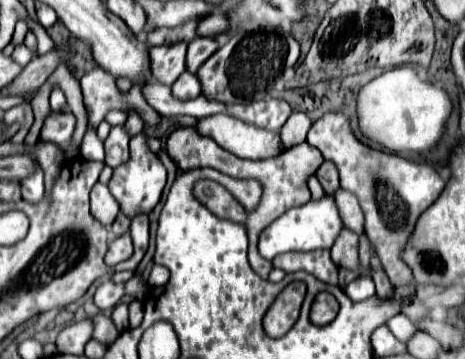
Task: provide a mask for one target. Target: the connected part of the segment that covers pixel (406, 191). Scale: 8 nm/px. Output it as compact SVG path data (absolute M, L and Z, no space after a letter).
M335 110L325 112L309 130L307 144L315 146L325 160L333 162L339 170L341 188L355 194L365 214L365 234L373 242L377 256L393 286L411 284L411 270L403 264L399 252L407 242L419 214L427 210L443 192L445 182L429 164L417 164L395 154L387 154L361 144L351 132L349 116Z

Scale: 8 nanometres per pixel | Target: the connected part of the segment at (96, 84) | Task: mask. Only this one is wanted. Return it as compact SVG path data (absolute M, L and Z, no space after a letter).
M93 68L79 82L83 90L83 102L89 108L89 120L93 126L99 126L99 122L111 108L123 108L125 112L129 108L135 108L147 124L159 126L161 116L147 104L147 100L139 96L135 88L131 88L129 94L121 94L115 86L115 80L111 80L111 76L103 72L103 68Z

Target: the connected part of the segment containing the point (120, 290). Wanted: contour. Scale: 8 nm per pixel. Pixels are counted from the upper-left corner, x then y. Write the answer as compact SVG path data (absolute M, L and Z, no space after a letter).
M107 278L97 286L95 304L97 304L99 310L115 308L117 302L123 298L123 294L125 294L125 286L123 284L115 284L111 278Z

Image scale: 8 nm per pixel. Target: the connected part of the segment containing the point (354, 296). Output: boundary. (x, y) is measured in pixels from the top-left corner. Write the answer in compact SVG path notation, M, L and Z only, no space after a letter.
M363 276L363 282L351 282L351 284L347 284L345 294L353 302L363 302L363 300L371 298L371 294L375 294L375 284L373 284L371 276Z

